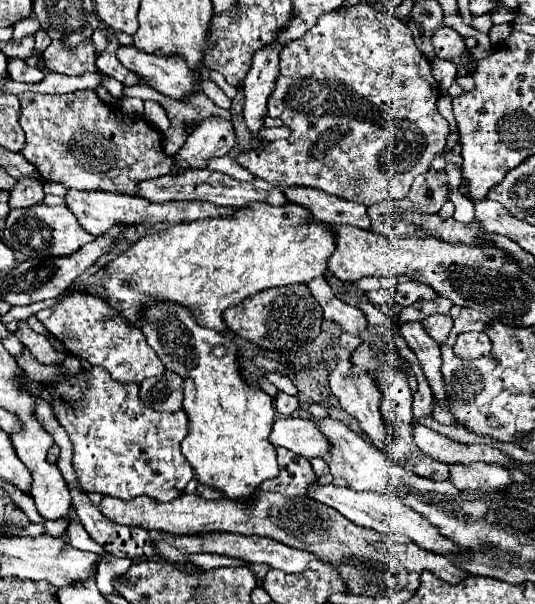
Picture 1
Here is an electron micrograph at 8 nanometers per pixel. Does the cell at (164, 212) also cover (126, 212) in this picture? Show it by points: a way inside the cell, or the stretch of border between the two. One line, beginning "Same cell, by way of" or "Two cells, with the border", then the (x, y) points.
Same cell, by way of (130, 214)

